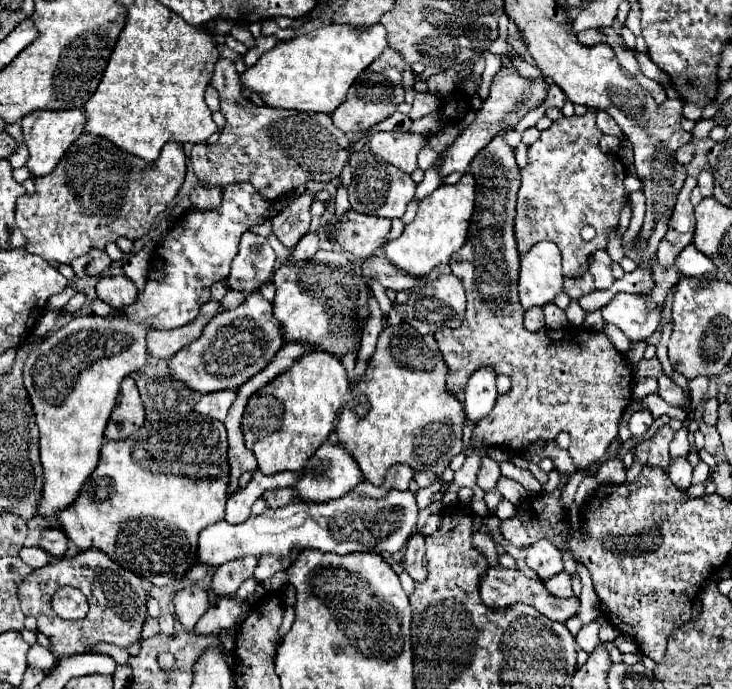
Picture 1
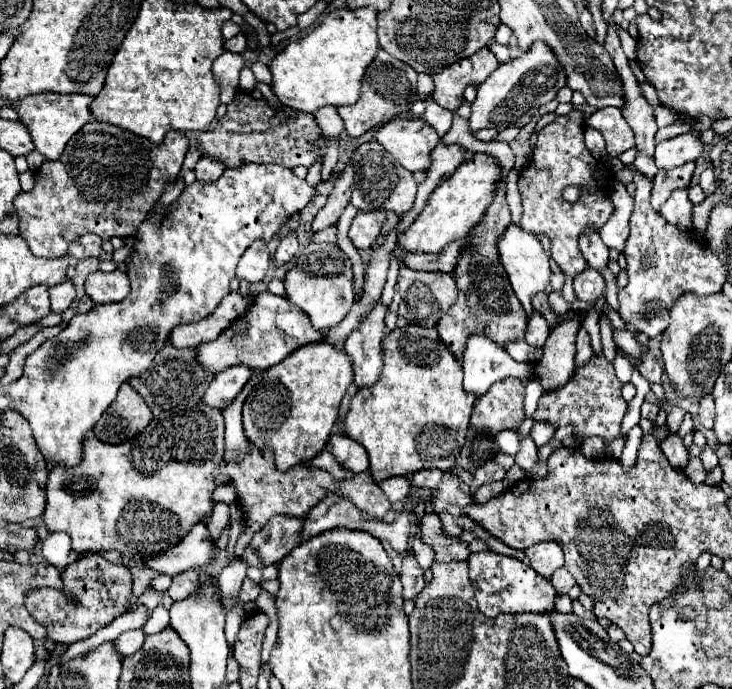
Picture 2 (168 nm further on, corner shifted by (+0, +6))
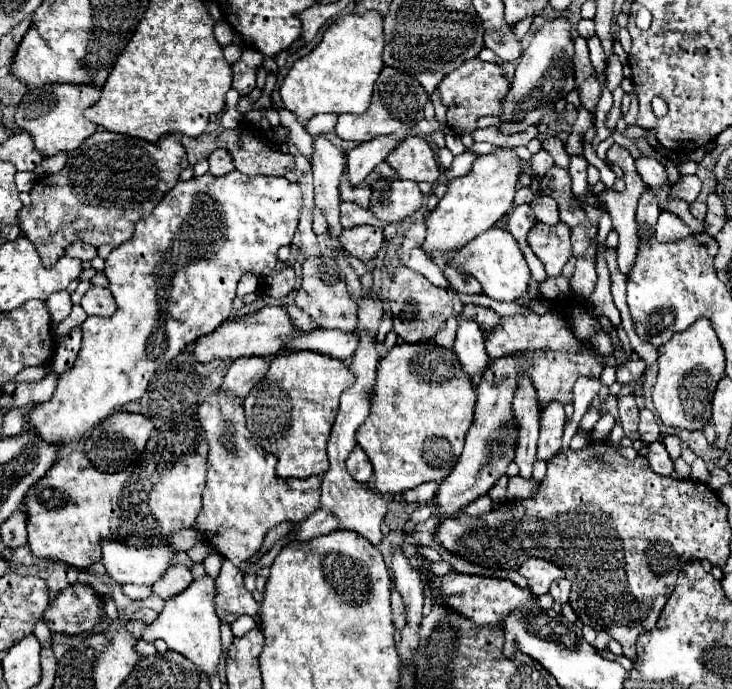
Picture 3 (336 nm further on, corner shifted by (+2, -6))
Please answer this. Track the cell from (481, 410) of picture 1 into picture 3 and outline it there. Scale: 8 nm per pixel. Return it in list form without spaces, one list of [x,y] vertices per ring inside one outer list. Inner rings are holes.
[[[456,314],[456,320],[458,320],[458,334],[454,344],[454,354],[458,356],[462,370],[470,376],[472,384],[476,386],[478,378],[486,372],[486,368],[494,358],[488,356],[484,348],[484,336],[480,326],[474,320],[464,318],[462,314]]]

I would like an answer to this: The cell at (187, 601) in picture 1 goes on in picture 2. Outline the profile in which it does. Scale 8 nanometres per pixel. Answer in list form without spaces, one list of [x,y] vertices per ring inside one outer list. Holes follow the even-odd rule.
[[[186,570],[186,572],[180,572],[172,578],[168,594],[170,594],[172,600],[184,600],[190,594],[194,594],[198,588],[200,588],[198,572],[196,570]]]

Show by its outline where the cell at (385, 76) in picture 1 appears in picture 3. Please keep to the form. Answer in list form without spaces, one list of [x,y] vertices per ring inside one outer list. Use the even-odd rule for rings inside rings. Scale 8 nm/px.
[[[384,66],[374,84],[370,108],[364,114],[340,114],[336,124],[336,134],[342,140],[352,140],[360,144],[372,140],[374,136],[386,136],[386,134],[406,136],[406,132],[424,118],[422,108],[426,100],[428,100],[428,94],[412,76],[408,76],[406,72],[398,72],[396,68]]]

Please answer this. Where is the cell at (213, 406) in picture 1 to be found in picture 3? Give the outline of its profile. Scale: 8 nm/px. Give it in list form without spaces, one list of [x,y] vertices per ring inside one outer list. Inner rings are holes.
[[[250,356],[250,358],[238,358],[228,368],[220,390],[224,390],[228,396],[244,400],[248,392],[266,376],[268,362],[262,356]]]

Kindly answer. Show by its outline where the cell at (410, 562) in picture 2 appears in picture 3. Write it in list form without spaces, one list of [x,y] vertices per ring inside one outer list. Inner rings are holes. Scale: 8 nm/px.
[[[398,590],[392,592],[392,610],[394,610],[394,624],[398,630],[402,630],[406,624],[406,608],[402,596],[398,596]]]

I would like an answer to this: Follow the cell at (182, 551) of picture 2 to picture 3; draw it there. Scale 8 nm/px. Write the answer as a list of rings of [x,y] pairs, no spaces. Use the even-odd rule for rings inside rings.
[[[116,540],[102,542],[102,564],[118,584],[154,586],[172,566],[176,550],[170,546],[124,546]]]

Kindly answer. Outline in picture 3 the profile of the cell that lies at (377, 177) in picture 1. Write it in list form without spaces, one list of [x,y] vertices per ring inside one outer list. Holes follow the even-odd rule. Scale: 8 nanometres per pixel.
[[[378,180],[374,184],[374,196],[370,196],[370,208],[382,222],[400,222],[412,216],[422,206],[422,194],[416,182],[410,180]]]

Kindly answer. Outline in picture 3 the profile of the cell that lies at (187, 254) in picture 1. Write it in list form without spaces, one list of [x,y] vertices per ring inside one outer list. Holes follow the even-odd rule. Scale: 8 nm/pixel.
[[[232,170],[220,178],[204,174],[188,182],[178,182],[150,216],[136,222],[132,240],[114,248],[104,260],[104,274],[110,280],[110,288],[114,288],[118,310],[112,318],[84,320],[82,348],[74,366],[58,374],[54,396],[48,402],[30,406],[24,430],[36,432],[46,444],[66,446],[80,440],[126,402],[142,398],[152,372],[156,372],[160,364],[170,362],[186,344],[214,332],[232,316],[236,284],[244,272],[264,276],[276,268],[278,250],[292,242],[302,206],[298,184],[278,176],[246,176]]]

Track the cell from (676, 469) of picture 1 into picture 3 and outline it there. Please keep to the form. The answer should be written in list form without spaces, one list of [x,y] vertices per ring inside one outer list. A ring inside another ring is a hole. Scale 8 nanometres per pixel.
[[[656,440],[656,442],[652,442],[648,446],[648,454],[646,456],[648,456],[650,468],[654,468],[654,472],[658,472],[662,476],[670,476],[674,472],[674,462],[668,456],[668,450],[660,440]]]

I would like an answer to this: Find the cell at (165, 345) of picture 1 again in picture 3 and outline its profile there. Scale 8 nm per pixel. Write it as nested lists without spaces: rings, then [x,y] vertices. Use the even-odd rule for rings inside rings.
[[[264,306],[252,314],[226,320],[222,326],[218,326],[212,334],[202,336],[192,346],[192,356],[198,362],[210,362],[210,360],[236,360],[242,356],[276,356],[296,334],[294,324],[290,322],[284,308],[278,306]]]

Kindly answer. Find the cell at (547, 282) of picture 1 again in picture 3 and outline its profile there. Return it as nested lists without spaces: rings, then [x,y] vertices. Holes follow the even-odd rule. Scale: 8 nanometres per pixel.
[[[496,226],[478,236],[476,240],[472,240],[470,244],[466,244],[466,248],[458,248],[456,252],[452,252],[448,256],[448,264],[460,268],[466,274],[476,276],[478,282],[482,284],[484,294],[500,302],[518,302],[528,292],[528,282],[532,278],[528,262],[516,238],[508,230]]]

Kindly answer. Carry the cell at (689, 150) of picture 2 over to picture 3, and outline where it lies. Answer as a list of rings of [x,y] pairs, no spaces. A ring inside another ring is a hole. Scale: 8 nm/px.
[[[638,158],[636,170],[642,176],[642,180],[646,184],[650,184],[650,188],[654,188],[654,190],[660,190],[668,182],[666,166],[656,158]]]

